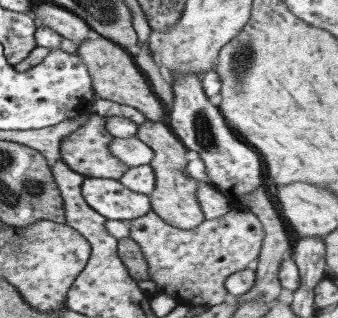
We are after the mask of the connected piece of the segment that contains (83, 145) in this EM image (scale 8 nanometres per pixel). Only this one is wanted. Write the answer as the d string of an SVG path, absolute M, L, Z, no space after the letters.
M90 111L86 114L85 122L79 127L79 130L62 138L59 151L61 159L72 171L87 178L120 180L129 167L114 157L109 150L109 143L114 137L107 130L107 119Z

